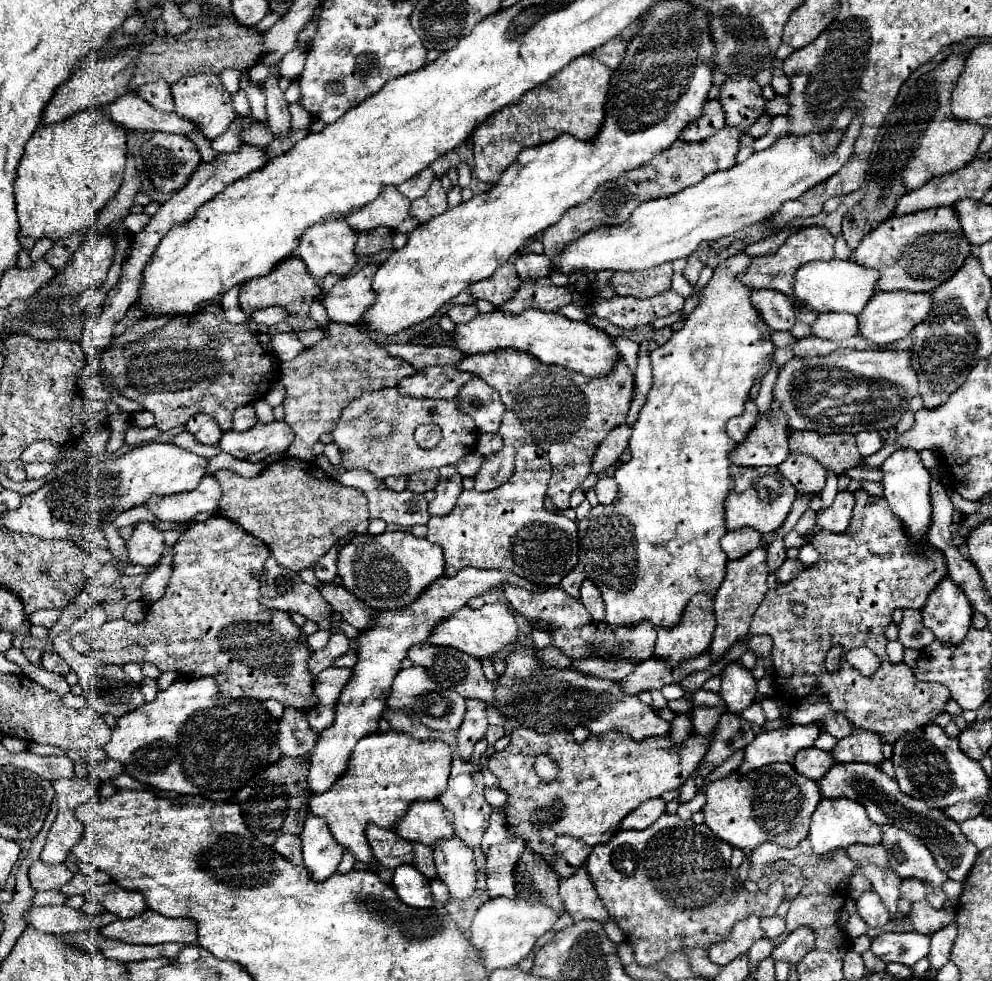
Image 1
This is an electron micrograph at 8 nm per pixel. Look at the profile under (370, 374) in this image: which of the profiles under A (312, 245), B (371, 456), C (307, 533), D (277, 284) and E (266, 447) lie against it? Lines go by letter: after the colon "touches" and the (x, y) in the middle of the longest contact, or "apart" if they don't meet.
A: apart
B: touches (356, 397)
C: touches (298, 459)
D: apart
E: touches (292, 434)

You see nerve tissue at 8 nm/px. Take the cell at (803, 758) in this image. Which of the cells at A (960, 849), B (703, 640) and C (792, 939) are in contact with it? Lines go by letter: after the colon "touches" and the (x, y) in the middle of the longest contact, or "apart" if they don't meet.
A: touches (826, 773)
B: apart
C: apart

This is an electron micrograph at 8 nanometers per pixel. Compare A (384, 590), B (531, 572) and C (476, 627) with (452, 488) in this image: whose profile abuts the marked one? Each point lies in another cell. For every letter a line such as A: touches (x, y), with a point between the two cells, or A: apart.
A: apart
B: touches (452, 509)
C: apart

